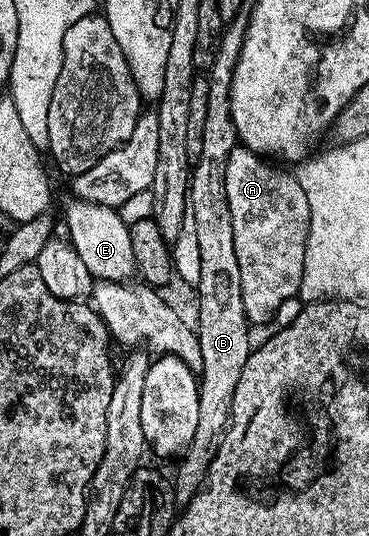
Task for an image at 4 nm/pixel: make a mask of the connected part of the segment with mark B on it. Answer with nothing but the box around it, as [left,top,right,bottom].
[172,22,252,506]

